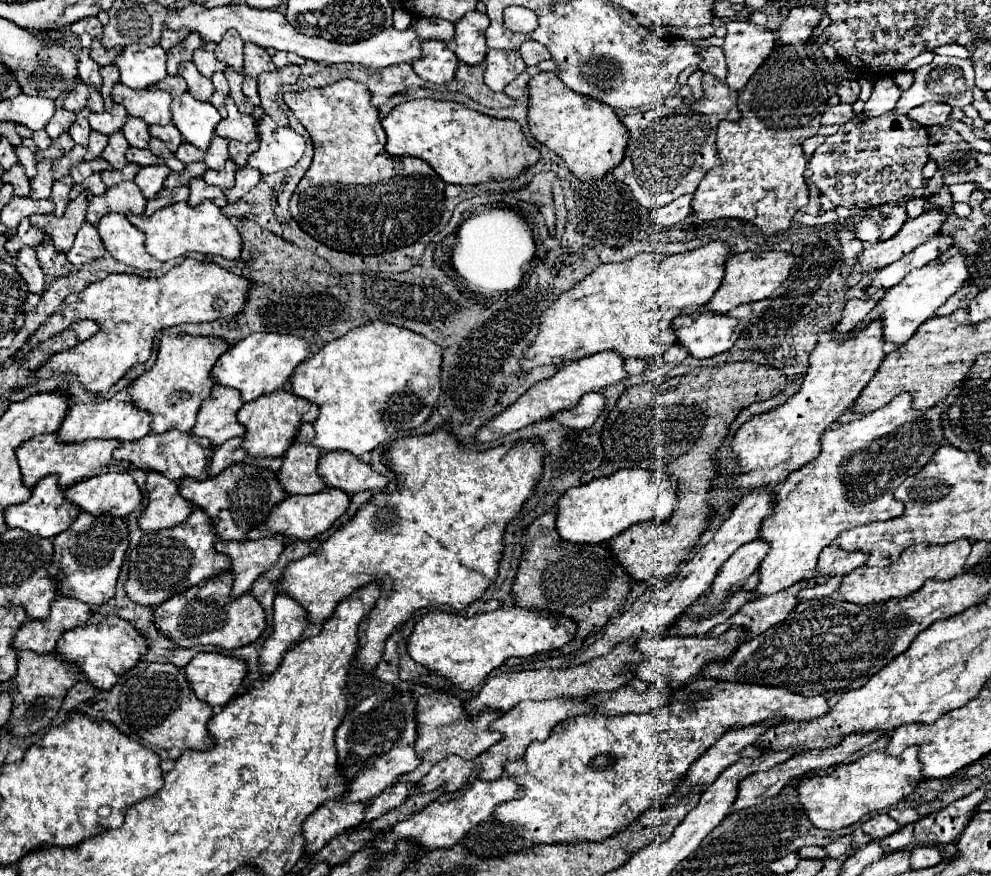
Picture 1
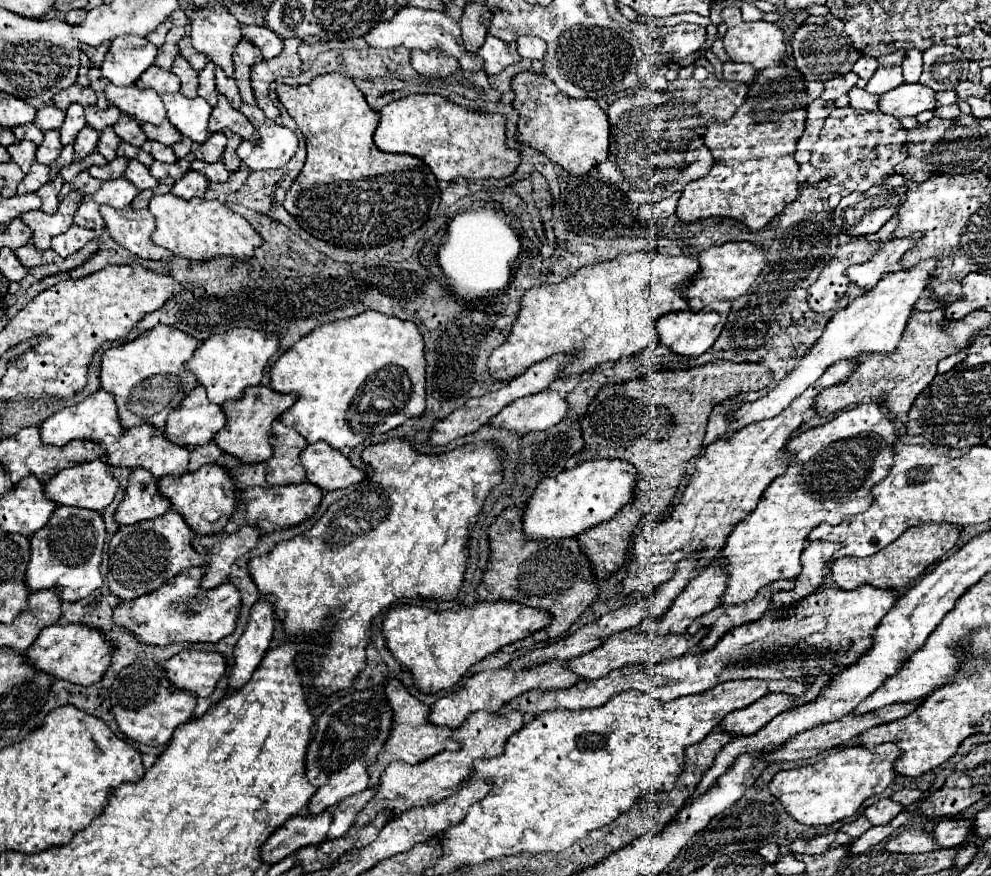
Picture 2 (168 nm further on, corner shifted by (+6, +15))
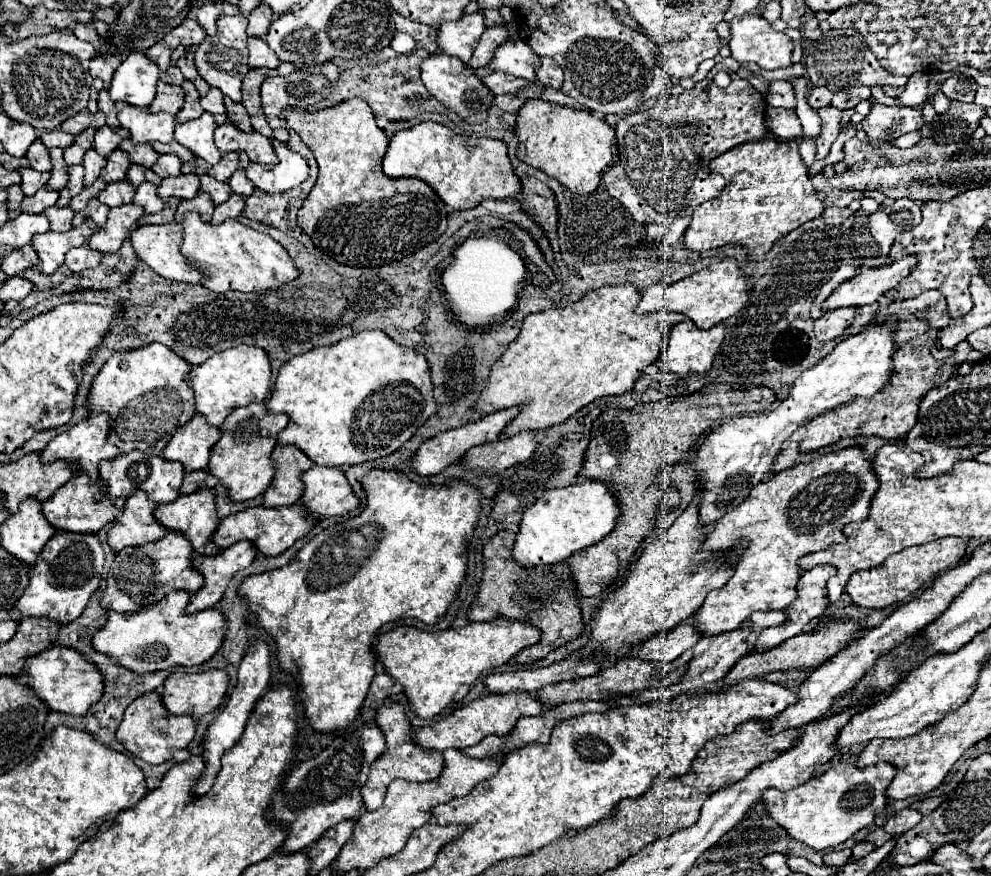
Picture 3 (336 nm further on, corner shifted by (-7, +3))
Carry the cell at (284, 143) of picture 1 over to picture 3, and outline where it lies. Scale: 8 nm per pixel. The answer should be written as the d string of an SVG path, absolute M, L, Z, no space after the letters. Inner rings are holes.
M271 138L271 142L279 156L279 164L250 163L247 167L247 178L255 184L255 188L273 194L295 188L303 180L307 180L307 160L299 152L293 152L287 144L281 144L275 138Z

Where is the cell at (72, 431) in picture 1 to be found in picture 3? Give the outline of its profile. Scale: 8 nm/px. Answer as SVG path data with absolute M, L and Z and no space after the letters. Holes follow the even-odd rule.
M91 414L83 422L75 424L73 428L57 434L47 448L41 452L43 462L55 462L55 460L69 460L69 462L79 462L81 472L89 474L91 480L99 478L99 462L101 460L111 460L119 454L119 448L109 444L109 432L111 432L111 416L109 414Z

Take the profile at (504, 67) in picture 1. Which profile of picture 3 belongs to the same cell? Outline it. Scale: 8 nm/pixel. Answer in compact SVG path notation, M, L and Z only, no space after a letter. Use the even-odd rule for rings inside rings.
M507 40L497 50L487 70L501 70L517 78L533 80L535 68L539 68L539 56L535 56L525 40Z

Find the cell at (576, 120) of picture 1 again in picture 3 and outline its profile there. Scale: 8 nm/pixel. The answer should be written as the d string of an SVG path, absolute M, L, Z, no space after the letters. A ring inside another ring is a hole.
M539 98L527 100L517 112L517 158L563 182L575 194L593 192L603 174L617 164L617 138L613 126L587 110L559 106Z

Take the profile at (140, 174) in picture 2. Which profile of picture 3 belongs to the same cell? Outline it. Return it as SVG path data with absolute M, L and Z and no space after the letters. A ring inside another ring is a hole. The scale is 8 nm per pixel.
M143 182L143 184L139 184L133 202L135 202L135 204L141 204L147 214L159 212L159 210L163 210L163 206L165 206L165 200L157 194L157 186L155 186L153 182Z

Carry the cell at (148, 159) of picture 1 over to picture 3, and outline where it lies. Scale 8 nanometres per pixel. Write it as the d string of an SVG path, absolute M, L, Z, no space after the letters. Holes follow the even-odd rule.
M131 164L129 166L129 172L127 172L127 180L133 184L133 186L139 186L141 182L149 180L153 184L161 184L161 178L151 170L151 168L145 168L145 166L139 166L139 164Z

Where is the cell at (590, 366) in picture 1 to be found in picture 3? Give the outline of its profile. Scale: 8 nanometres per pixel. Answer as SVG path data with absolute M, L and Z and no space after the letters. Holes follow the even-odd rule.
M517 406L513 408L507 408L507 410L499 410L499 412L493 412L493 414L487 414L483 418L479 418L477 422L473 424L467 424L463 428L455 428L455 430L447 430L447 432L441 432L439 436L433 436L431 440L425 440L421 444L421 448L417 450L413 462L411 462L411 468L421 474L421 476L431 476L431 474L437 474L441 472L445 466L461 460L465 456L467 450L471 450L473 446L479 446L479 444L485 444L485 442L491 442L491 440L497 440L503 430L507 428L507 424L519 414L521 410Z

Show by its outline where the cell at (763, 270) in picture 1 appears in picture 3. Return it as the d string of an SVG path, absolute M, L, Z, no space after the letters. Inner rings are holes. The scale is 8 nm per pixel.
M725 258L705 270L695 272L693 276L673 282L673 284L653 284L645 288L641 302L637 304L639 314L667 310L685 314L689 320L695 322L701 330L709 330L711 326L727 320L729 316L737 314L749 300L749 276L739 268L735 258Z

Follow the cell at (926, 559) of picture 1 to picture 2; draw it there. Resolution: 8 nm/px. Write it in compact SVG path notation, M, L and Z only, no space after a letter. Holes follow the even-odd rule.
M928 522L928 524L912 526L900 538L896 538L892 544L888 544L886 548L882 548L872 556L838 558L832 564L832 578L836 586L842 590L854 590L864 584L872 584L876 588L902 588L908 582L912 582L916 576L920 576L930 564L934 564L950 548L954 548L954 544L958 542L958 536L960 536L960 530L950 524Z

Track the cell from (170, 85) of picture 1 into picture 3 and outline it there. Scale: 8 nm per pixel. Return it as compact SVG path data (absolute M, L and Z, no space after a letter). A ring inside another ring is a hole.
M157 82L157 96L149 106L149 112L169 112L177 114L185 104L185 94L181 86L171 86L165 82Z

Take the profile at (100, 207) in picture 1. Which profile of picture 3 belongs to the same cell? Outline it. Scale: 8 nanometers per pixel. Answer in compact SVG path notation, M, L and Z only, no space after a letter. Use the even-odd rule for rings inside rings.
M121 204L117 208L109 210L107 216L107 224L103 228L99 228L91 238L89 238L89 246L93 250L99 250L101 254L111 254L117 252L123 244L123 240L127 238L129 230L137 224L137 220L143 216L143 206L139 204Z

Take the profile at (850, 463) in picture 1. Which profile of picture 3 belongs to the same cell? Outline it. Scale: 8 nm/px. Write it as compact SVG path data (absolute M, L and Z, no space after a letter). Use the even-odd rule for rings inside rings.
M865 446L825 452L807 464L795 464L759 482L743 504L715 522L703 552L699 552L699 560L715 558L737 538L749 540L731 580L723 588L711 592L695 614L699 632L711 636L729 632L739 628L755 610L787 608L797 598L797 582L801 578L799 558L807 552L825 550L829 544L843 542L843 528L869 516L871 500L877 490L879 478Z

